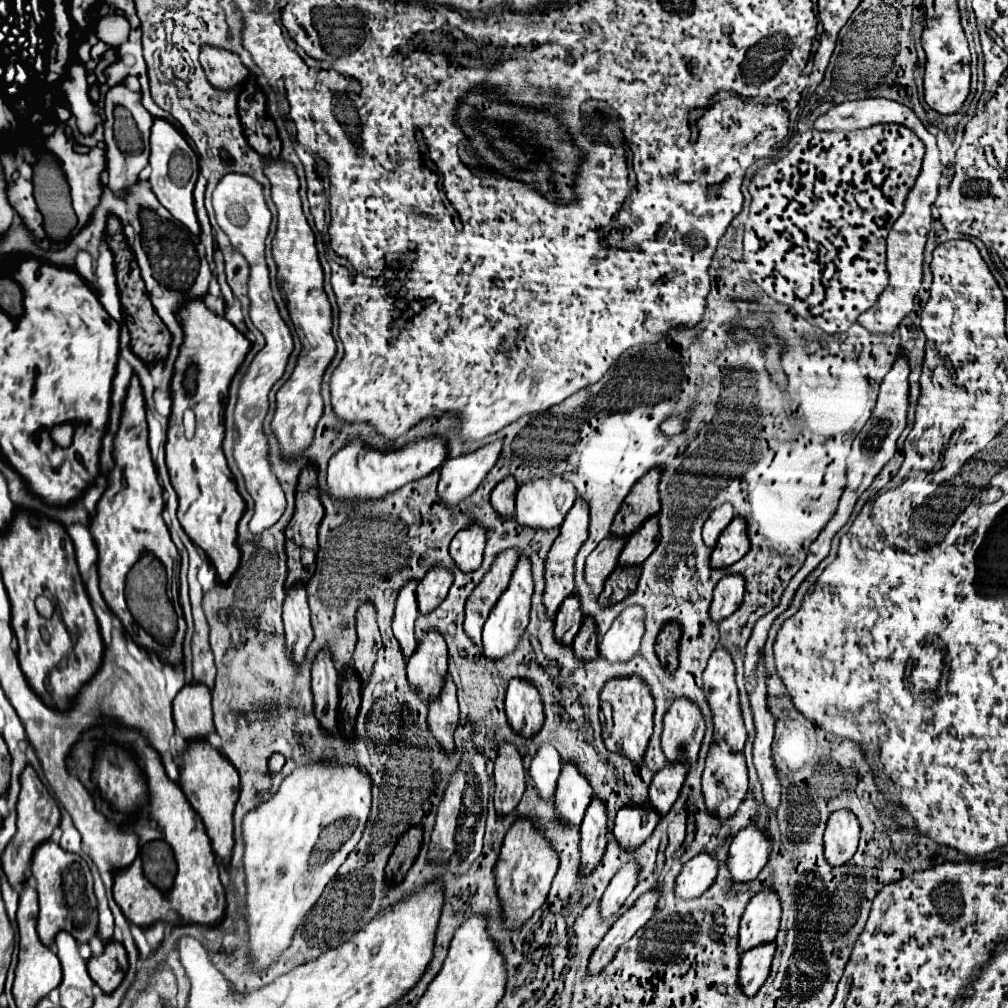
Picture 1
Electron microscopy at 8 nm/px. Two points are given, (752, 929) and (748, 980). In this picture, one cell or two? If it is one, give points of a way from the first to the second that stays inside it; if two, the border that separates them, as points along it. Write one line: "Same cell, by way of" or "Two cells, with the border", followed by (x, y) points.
Two cells, with the border (740, 955), (748, 953), (749, 950), (757, 949), (757, 946), (768, 945), (769, 942), (775, 941)

